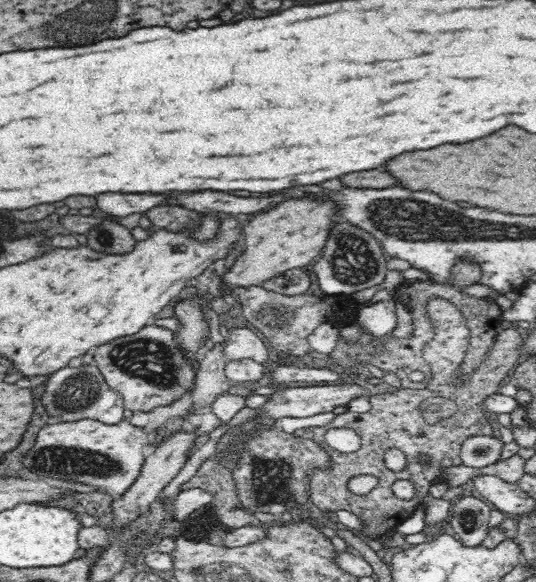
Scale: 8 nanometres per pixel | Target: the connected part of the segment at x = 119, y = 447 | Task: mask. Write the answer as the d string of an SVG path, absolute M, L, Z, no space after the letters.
M82 419L44 426L34 448L24 456L24 466L42 478L62 478L82 482L88 489L123 495L140 474L144 458L142 450L151 444L144 427L134 426L128 419L116 424Z

